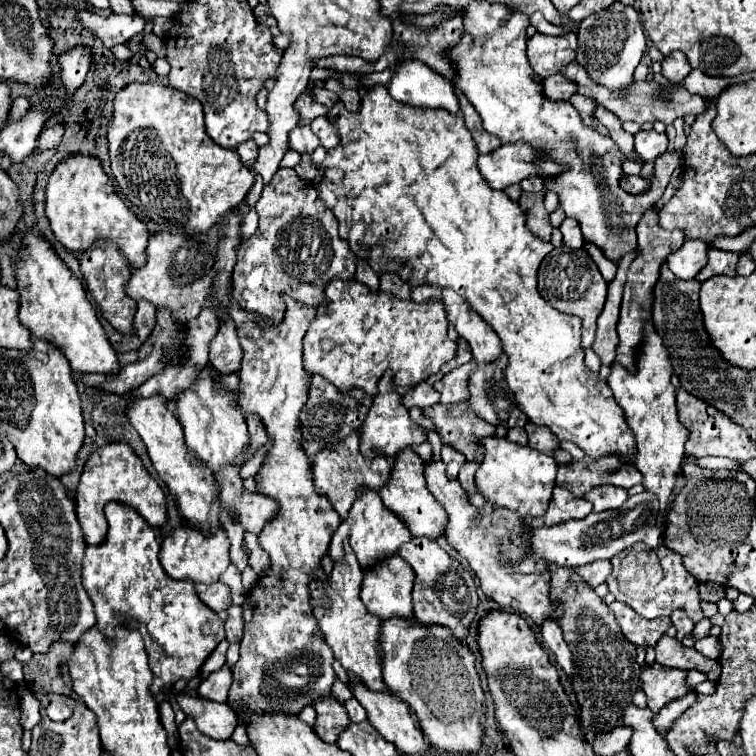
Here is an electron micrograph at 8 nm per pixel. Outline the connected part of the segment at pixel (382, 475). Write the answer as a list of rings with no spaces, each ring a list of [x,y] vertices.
[[[360,429],[352,431],[348,437],[344,437],[344,441],[338,441],[338,443],[322,449],[320,453],[316,453],[314,467],[312,467],[316,491],[330,499],[332,507],[338,511],[338,515],[342,519],[346,519],[348,509],[352,507],[352,501],[356,499],[356,489],[358,487],[380,489],[382,485],[386,485],[386,481],[390,477],[390,469],[392,469],[392,465],[388,463],[384,453],[376,453],[372,459],[366,459],[360,453]]]

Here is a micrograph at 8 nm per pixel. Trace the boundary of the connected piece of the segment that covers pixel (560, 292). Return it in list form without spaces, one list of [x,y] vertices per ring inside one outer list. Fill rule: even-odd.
[[[552,249],[538,269],[538,291],[554,309],[582,319],[582,349],[588,349],[594,341],[596,319],[604,309],[608,293],[608,283],[600,275],[598,265],[592,261],[592,257],[584,249]]]

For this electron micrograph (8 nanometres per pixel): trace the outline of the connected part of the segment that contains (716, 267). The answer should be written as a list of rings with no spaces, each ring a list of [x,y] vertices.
[[[710,249],[708,251],[708,263],[704,265],[704,269],[696,275],[696,281],[704,283],[706,279],[714,277],[714,275],[736,275],[736,263],[738,263],[738,253],[726,253],[726,251],[718,251],[718,249]]]

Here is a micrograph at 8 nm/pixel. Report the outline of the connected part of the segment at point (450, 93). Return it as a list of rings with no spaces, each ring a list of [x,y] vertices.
[[[416,59],[400,63],[386,87],[396,101],[458,113],[458,99],[452,83]]]

